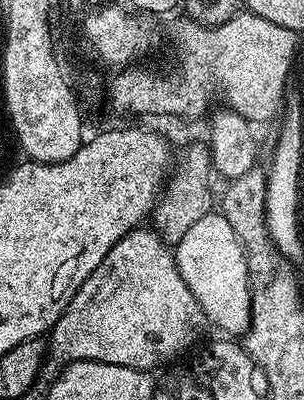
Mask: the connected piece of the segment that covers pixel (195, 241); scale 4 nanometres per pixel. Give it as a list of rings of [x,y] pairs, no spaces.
[[[220,212],[204,215],[175,245],[174,255],[179,273],[207,321],[230,336],[247,333],[251,318],[247,260],[242,242],[228,220]]]

